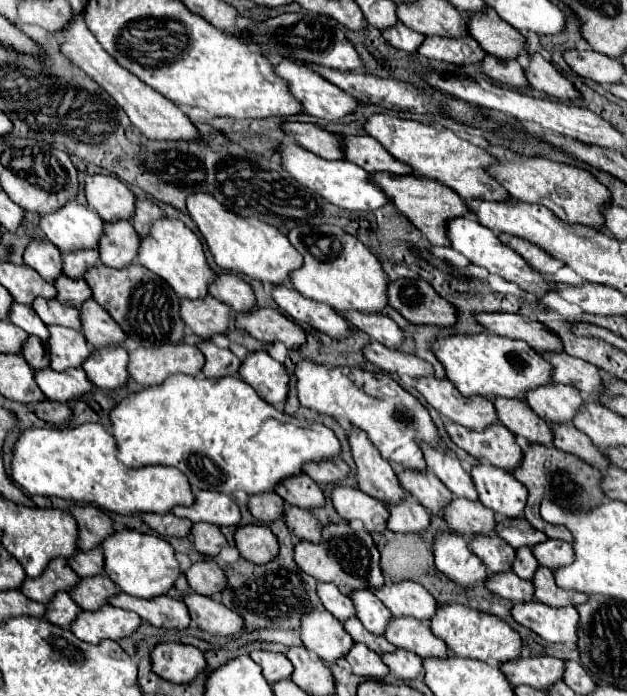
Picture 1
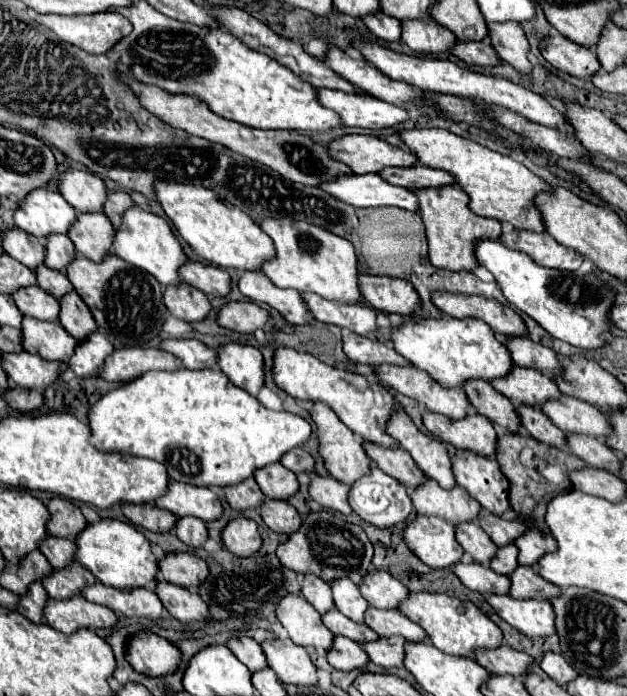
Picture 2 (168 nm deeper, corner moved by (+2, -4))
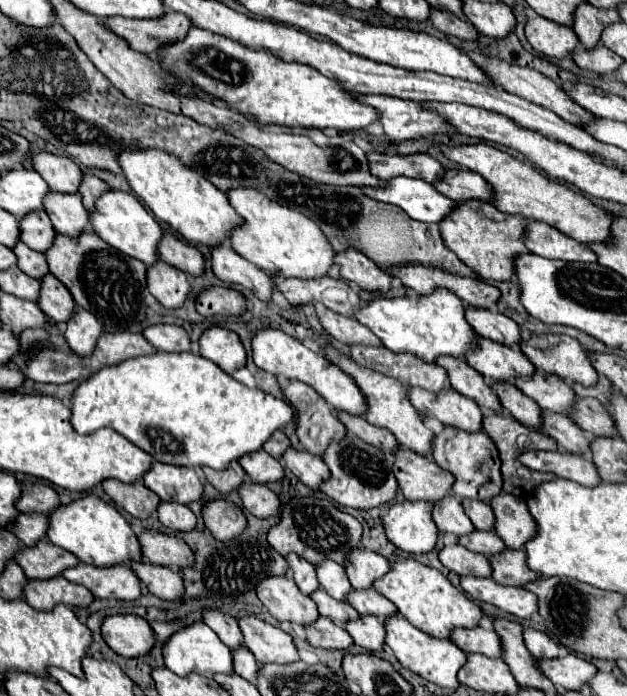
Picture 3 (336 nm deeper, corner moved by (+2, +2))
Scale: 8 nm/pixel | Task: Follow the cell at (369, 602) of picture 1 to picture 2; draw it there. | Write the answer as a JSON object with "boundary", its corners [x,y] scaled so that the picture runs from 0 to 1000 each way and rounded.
{"boundary":[[[534,832],[528,841],[528,852],[534,872],[547,884],[569,895],[579,895],[579,881],[589,869],[582,866],[582,861],[573,852],[573,843],[560,832]]]}

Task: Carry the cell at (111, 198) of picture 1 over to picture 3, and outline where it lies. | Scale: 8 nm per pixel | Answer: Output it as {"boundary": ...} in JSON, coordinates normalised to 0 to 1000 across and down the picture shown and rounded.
{"boundary":[[[62,220],[62,223],[53,223],[49,237],[75,260],[81,274],[123,277],[132,246],[116,228],[94,226],[85,220]]]}

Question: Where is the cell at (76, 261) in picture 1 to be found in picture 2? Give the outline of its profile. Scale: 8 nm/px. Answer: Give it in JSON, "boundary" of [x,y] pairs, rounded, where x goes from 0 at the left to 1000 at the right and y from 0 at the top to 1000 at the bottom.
{"boundary":[[[78,338],[72,346],[72,381],[100,389],[120,369],[116,349],[107,338]]]}

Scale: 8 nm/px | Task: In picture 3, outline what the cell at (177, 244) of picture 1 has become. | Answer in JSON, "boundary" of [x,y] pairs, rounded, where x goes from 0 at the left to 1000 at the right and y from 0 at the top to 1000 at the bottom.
{"boundary":[[[196,274],[164,277],[161,286],[155,286],[155,303],[145,306],[145,326],[167,349],[183,355],[187,361],[193,361],[206,369],[215,369],[215,372],[228,375],[231,381],[244,381],[254,375],[250,352],[260,341],[260,329],[219,283],[196,277]]]}

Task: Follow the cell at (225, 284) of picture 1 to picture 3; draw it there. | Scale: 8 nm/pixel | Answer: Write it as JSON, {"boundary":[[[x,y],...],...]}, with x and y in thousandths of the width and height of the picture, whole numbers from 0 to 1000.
{"boundary":[[[263,338],[257,343],[250,364],[254,364],[257,375],[289,386],[298,395],[317,398],[317,395],[327,392],[327,369],[324,369],[324,364],[317,358],[311,358],[308,352],[298,352],[292,346],[285,346],[276,338]]]}

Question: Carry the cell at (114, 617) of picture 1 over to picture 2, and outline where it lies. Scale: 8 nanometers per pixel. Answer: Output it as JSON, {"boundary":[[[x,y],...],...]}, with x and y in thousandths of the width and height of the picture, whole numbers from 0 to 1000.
{"boundary":[[[120,855],[113,861],[78,861],[69,875],[75,898],[100,907],[116,909],[126,901],[180,901],[187,895],[187,884],[155,866],[142,866],[129,855]]]}

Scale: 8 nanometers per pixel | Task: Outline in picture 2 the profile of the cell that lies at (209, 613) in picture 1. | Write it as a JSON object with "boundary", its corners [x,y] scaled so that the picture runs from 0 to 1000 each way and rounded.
{"boundary":[[[254,835],[247,843],[250,858],[257,861],[260,872],[285,892],[327,892],[333,872],[327,872],[324,861],[311,846],[285,843],[276,838]]]}

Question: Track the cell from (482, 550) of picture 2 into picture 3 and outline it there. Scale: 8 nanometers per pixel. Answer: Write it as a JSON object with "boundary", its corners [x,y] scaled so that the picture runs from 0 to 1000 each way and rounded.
{"boundary":[[[722,711],[694,723],[691,749],[694,749],[694,754],[700,757],[703,766],[722,766],[726,772],[748,769],[748,766],[758,763],[748,743],[742,740],[735,723]]]}

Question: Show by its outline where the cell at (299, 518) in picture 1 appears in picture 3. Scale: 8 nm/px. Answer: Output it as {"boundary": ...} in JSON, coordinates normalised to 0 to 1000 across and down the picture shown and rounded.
{"boundary":[[[391,691],[381,700],[381,711],[388,717],[391,731],[407,743],[423,746],[423,743],[435,743],[448,737],[448,720],[426,697]]]}

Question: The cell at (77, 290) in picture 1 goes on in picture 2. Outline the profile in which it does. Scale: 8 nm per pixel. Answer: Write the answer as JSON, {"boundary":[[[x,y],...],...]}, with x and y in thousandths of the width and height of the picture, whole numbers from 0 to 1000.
{"boundary":[[[62,381],[56,386],[56,398],[59,398],[59,409],[69,418],[81,421],[88,430],[94,430],[97,424],[104,424],[104,418],[116,418],[116,409],[104,401],[104,392],[85,389],[85,386],[72,384],[72,381]]]}

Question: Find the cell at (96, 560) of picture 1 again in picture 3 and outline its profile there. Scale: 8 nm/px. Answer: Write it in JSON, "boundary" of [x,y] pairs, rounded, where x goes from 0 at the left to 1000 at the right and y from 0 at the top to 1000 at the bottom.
{"boundary":[[[30,737],[24,751],[18,754],[18,763],[43,786],[53,786],[53,783],[59,783],[59,777],[72,774],[75,772],[75,760],[78,760],[75,743],[72,740],[59,740],[59,737],[53,737],[53,740]]]}

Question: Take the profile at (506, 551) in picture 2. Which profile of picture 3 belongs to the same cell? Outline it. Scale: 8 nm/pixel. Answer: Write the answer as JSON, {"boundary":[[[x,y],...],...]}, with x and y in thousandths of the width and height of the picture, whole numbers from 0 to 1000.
{"boundary":[[[754,763],[751,769],[742,769],[742,772],[732,772],[732,780],[738,786],[745,786],[748,792],[754,795],[767,795],[774,800],[786,800],[793,795],[802,795],[805,792],[805,780],[799,777],[799,772],[793,772],[793,766],[786,763]]]}

